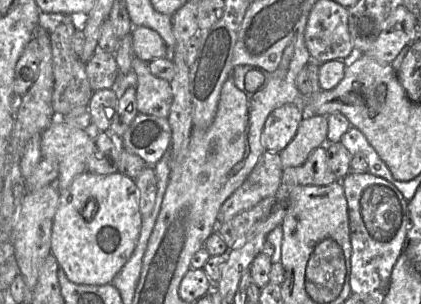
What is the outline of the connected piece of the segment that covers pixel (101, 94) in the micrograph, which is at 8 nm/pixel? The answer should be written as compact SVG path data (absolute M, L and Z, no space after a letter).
M113 89L93 92L88 110L93 132L109 132L118 108L118 97Z

